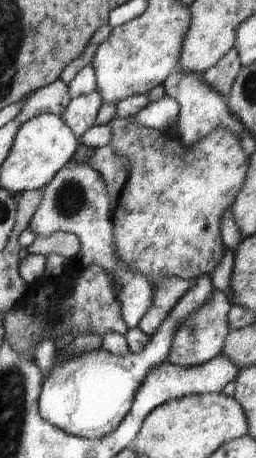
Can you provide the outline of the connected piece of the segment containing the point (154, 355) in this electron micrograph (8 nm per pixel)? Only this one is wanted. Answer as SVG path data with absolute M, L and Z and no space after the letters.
M209 276L197 277L196 280L196 286L182 296L142 353L130 352L124 357L113 356L100 348L90 353L82 353L64 364L56 364L56 368L41 385L41 418L66 435L88 441L112 435L133 408L138 390L150 372L169 362L179 327L213 298L215 290Z

